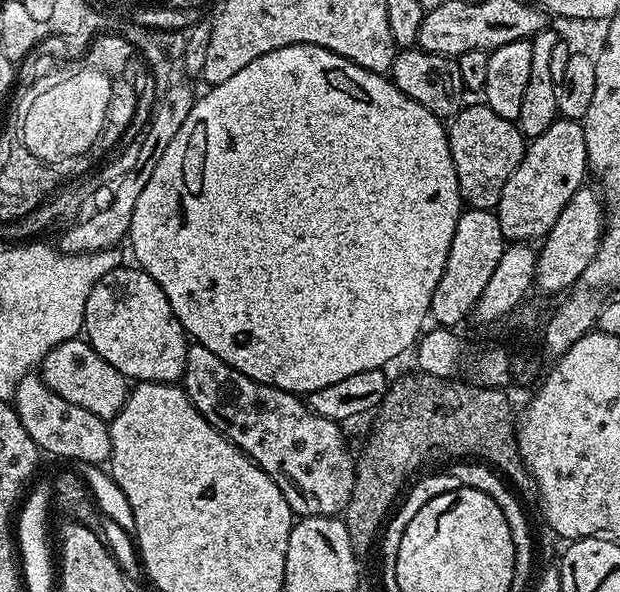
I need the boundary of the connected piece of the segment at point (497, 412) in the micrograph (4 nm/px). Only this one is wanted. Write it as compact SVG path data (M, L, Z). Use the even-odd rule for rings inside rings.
M419 372L404 374L397 382L395 379L389 385L382 404L374 412L376 423L373 424L372 431L364 442L364 451L358 454L352 499L342 511L346 532L350 532L350 544L357 559L364 560L364 557L371 552L372 545L375 542L377 545L378 535L388 518L386 508L389 499L392 499L396 487L403 482L404 476L422 460L457 457L467 462L485 463L493 471L503 475L517 491L533 489L532 475L524 465L524 458L520 454L518 426L514 418L512 422L512 402L504 395L505 391L495 386L480 385L480 392L470 392L468 398L468 392L450 388L452 381L451 378L439 378Z

